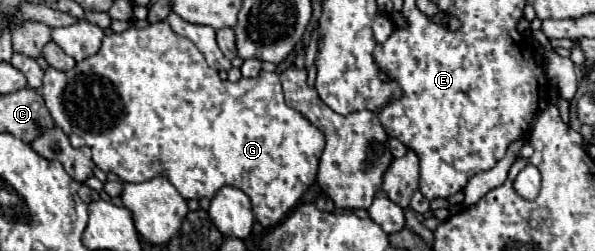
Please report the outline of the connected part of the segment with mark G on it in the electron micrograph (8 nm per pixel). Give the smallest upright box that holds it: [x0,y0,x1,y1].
[43,21,325,227]

